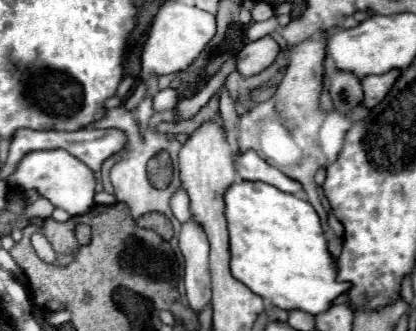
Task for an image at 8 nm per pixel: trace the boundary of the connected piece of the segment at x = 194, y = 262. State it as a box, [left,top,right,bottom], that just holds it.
[179,221,211,311]

